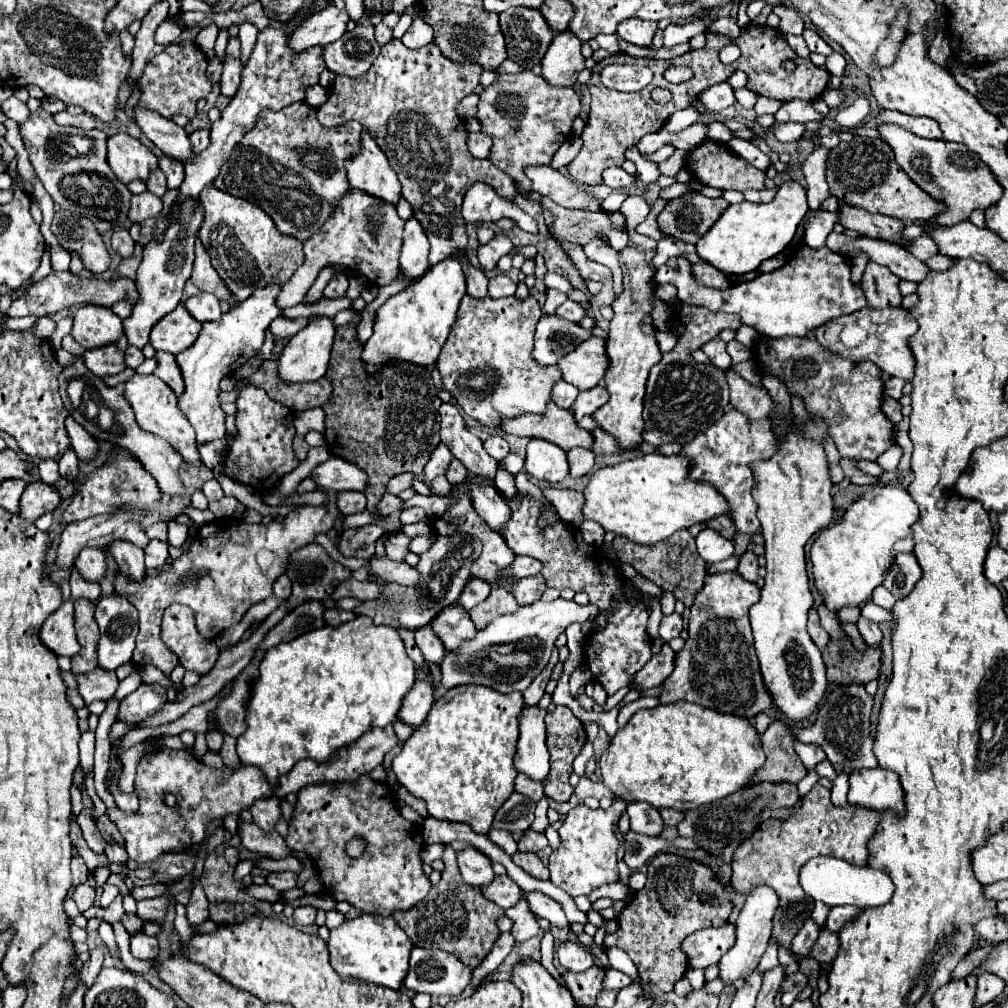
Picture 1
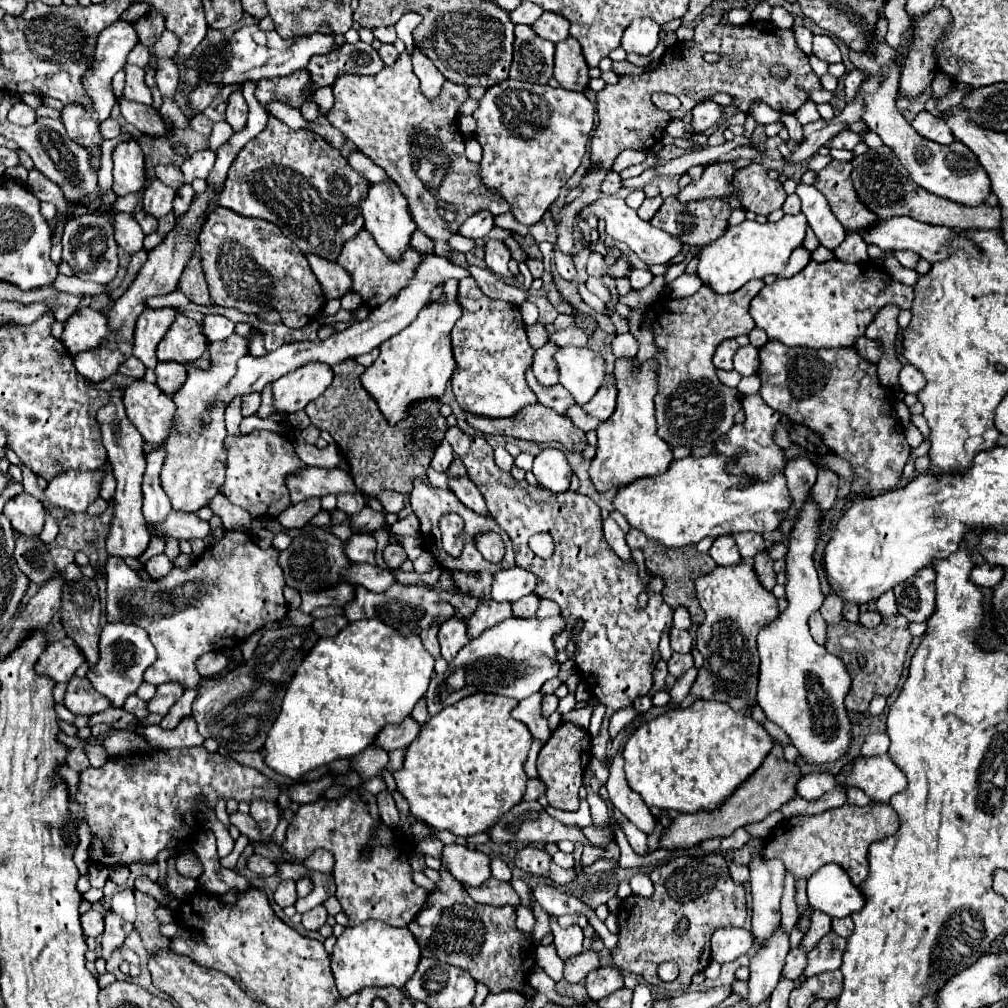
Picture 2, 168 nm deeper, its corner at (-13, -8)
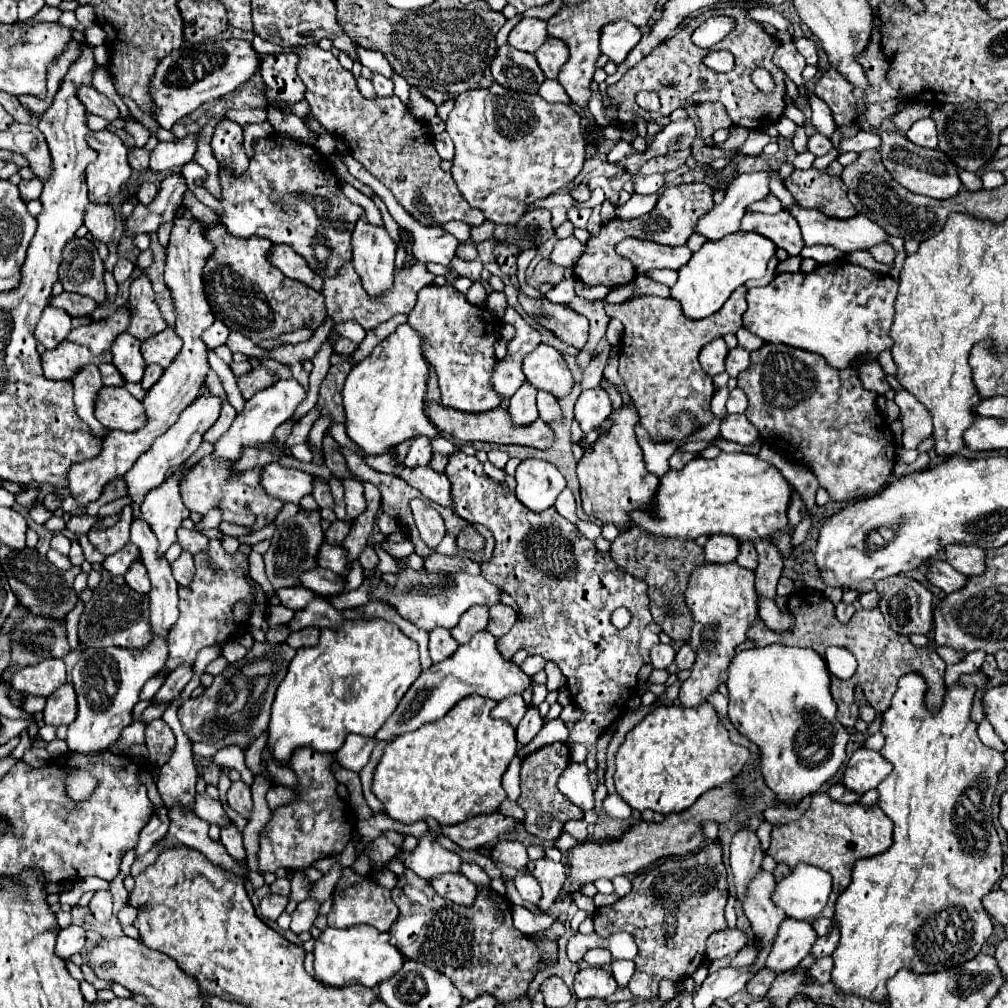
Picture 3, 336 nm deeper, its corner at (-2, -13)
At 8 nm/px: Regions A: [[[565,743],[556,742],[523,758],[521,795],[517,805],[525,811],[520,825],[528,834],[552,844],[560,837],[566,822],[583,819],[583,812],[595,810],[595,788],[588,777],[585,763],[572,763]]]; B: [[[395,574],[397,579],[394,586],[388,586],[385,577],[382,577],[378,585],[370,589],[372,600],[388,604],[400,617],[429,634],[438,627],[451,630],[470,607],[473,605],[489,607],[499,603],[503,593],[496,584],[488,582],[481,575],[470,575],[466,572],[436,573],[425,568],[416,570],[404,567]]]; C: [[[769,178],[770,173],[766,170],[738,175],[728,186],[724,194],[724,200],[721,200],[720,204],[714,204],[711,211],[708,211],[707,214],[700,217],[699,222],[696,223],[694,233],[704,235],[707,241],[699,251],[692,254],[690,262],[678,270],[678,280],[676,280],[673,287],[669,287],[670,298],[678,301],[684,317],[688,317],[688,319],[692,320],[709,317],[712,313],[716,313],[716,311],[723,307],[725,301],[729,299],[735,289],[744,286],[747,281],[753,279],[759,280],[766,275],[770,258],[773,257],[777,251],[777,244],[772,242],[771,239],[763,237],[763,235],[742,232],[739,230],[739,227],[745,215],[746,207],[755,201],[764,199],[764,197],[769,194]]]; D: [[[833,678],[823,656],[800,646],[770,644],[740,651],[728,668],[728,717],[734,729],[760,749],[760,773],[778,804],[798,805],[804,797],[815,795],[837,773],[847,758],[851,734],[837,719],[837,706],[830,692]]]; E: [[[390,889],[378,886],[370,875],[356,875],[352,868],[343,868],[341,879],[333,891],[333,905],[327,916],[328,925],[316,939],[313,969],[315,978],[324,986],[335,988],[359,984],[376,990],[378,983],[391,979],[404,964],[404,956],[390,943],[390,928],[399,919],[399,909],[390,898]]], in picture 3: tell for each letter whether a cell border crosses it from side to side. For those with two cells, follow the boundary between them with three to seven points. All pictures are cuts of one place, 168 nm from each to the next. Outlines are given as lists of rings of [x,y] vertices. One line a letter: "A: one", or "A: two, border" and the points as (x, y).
A: two, border (571, 762), (560, 773), (556, 785), (560, 791), (583, 811)
B: one
C: two, border (739, 230), (715, 240), (707, 240)
D: one
E: two, border (329, 926), (345, 928), (354, 924), (365, 923), (370, 924), (377, 930), (388, 932)

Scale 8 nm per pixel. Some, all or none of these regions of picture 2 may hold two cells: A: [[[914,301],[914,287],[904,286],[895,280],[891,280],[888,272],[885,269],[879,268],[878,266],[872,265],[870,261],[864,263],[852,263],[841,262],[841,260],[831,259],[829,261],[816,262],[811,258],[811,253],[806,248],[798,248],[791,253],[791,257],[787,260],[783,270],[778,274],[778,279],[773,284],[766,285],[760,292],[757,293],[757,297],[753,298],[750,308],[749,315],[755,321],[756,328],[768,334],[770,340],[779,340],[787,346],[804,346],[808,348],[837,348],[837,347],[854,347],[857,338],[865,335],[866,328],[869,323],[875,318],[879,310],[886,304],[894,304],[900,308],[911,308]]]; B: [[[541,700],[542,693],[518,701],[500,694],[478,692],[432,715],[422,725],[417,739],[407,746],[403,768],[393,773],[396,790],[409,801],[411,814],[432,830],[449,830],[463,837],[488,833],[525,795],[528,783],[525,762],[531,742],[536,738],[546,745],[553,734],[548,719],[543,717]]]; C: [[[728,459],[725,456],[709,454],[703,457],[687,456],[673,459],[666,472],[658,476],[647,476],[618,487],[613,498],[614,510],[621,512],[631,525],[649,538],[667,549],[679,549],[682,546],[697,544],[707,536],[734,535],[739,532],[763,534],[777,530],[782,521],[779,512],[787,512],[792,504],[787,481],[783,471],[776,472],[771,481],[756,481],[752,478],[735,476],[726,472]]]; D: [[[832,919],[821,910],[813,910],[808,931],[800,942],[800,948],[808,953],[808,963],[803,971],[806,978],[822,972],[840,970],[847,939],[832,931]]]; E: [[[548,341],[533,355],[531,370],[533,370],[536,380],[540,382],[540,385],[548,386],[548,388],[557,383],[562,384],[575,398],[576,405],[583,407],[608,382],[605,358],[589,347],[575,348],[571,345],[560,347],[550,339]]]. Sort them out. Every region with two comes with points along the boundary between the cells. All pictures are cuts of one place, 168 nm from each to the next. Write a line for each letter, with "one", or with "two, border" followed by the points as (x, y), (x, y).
A: two, border (811, 258), (798, 272), (790, 277), (778, 278)
B: two, border (518, 701), (510, 714), (530, 731), (533, 738)
C: one
D: two, border (831, 931), (818, 942), (807, 952)
E: two, border (559, 346), (553, 357), (558, 370), (559, 382)

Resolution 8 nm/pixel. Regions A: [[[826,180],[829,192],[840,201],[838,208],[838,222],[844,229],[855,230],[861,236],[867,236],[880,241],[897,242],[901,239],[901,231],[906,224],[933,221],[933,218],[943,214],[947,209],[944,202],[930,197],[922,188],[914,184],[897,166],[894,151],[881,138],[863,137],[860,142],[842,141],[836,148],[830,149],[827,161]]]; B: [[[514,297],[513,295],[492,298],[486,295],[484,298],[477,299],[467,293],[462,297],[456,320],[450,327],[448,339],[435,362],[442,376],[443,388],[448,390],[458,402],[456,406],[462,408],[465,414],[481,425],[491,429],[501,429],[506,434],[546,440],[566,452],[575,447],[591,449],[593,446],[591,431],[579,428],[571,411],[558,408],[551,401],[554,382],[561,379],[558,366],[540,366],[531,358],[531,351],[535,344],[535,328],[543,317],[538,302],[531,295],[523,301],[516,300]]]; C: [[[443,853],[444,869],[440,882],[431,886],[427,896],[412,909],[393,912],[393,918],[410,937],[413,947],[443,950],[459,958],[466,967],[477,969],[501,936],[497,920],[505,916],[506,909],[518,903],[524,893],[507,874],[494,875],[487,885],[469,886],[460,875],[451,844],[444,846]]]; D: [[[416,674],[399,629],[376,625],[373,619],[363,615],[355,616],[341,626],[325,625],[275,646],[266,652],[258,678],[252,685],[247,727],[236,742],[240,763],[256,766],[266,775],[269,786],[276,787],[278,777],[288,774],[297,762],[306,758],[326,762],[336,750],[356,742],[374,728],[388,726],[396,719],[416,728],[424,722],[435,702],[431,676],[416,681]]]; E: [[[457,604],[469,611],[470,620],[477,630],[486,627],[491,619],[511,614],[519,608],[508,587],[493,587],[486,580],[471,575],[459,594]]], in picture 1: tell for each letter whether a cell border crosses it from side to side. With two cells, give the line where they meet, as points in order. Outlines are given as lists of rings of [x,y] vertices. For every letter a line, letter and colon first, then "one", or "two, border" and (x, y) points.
A: two, border (840, 202), (845, 201), (872, 212), (895, 217), (905, 224)
B: two, border (550, 400), (541, 412), (513, 415), (505, 419), (498, 426), (499, 428)
C: two, border (479, 887), (479, 890), (486, 898), (499, 905), (504, 911)
D: two, border (415, 680), (398, 704), (395, 714), (397, 718)
E: two, border (492, 586), (487, 596), (468, 610)

